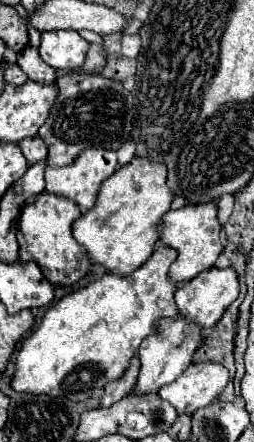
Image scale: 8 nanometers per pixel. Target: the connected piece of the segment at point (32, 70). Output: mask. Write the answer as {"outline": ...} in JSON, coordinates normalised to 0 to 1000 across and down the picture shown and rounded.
{"outline":[[[114,63],[114,100],[91,118],[67,122],[67,145],[122,181],[201,190],[201,186],[217,186],[217,158],[161,136],[154,86],[161,86],[161,72],[138,63]]]}

